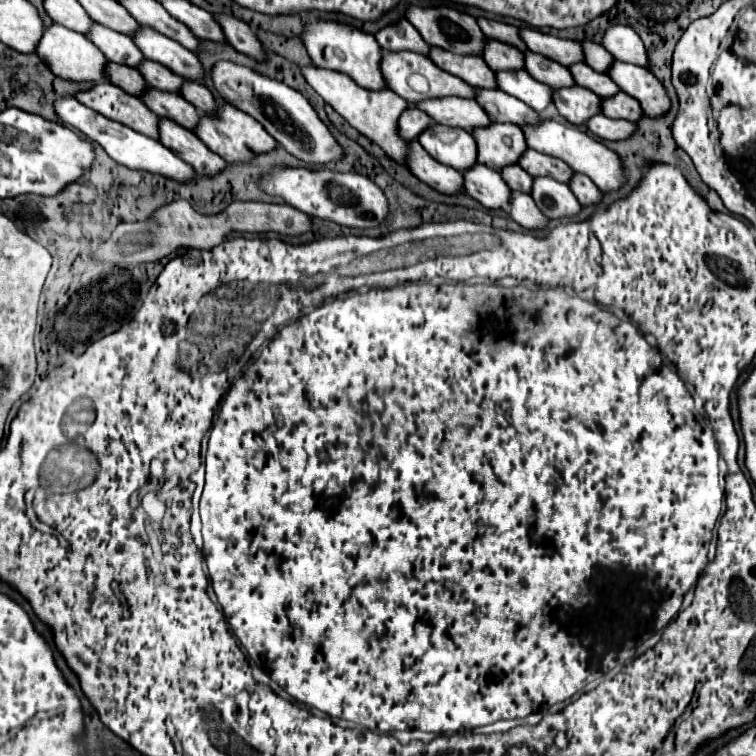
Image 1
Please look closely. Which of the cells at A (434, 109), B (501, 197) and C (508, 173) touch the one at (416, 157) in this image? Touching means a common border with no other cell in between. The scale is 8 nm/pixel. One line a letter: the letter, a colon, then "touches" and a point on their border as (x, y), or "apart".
A: apart
B: touches (462, 181)
C: apart

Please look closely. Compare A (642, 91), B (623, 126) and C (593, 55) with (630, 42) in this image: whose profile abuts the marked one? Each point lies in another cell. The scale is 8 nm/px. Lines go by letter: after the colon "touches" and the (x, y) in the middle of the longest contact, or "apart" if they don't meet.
A: touches (630, 62)
B: apart
C: touches (607, 50)

